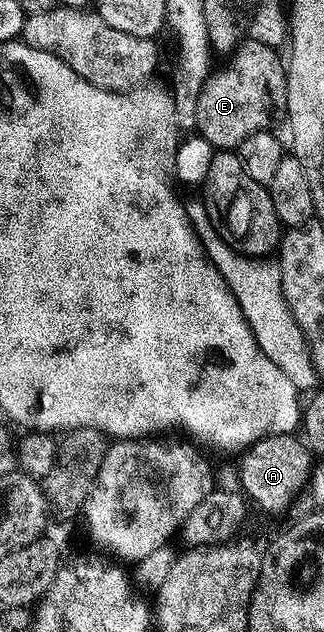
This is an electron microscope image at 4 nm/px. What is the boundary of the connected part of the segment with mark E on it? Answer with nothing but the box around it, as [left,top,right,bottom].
[195,38,288,149]

